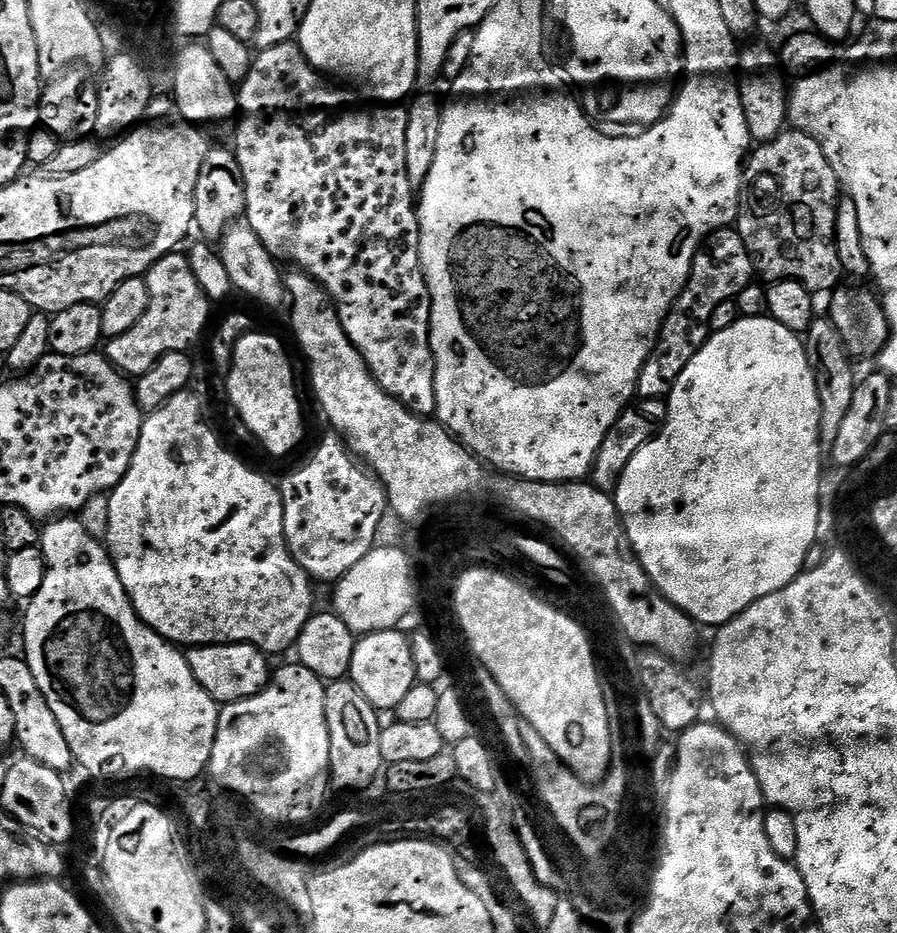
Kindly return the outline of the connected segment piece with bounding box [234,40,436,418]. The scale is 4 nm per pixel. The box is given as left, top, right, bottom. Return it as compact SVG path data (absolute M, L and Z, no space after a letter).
M287 40L278 46L259 49L259 51L255 53L252 65L250 66L250 74L246 74L243 84L239 85L238 88L238 121L240 120L240 125L236 128L236 144L234 143L238 166L242 166L242 178L246 186L246 206L244 207L246 223L249 228L254 230L254 234L258 234L258 238L262 238L262 246L266 246L266 250L271 256L275 256L277 261L280 262L289 260L292 266L295 266L299 271L306 273L307 276L314 277L316 283L321 284L325 292L332 297L332 302L336 306L336 313L340 319L341 326L346 330L346 334L350 338L352 345L362 354L362 358L366 362L366 366L371 370L372 376L378 382L378 386L382 386L382 390L386 390L386 394L390 394L398 402L402 402L411 412L415 412L417 416L428 418L436 411L436 395L434 394L436 359L432 353L432 343L430 342L432 299L430 298L430 290L428 289L428 283L422 270L422 262L420 261L420 218L418 215L418 204L414 199L412 183L406 174L406 122L408 121L408 109L404 106L373 106L371 103L368 103L369 105L363 104L363 102L355 96L355 94L357 95L355 91L352 91L353 93L343 92L340 88L331 88L327 82L329 83L321 73L317 72L316 69L309 64L308 59L304 56L304 52L300 49L299 43Z

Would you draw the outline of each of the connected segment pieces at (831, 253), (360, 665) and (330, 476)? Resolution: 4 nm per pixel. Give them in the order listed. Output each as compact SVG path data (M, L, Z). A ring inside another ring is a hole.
M785 130L773 140L763 141L757 148L760 149L757 152L755 149L746 160L744 186L740 194L740 215L734 225L742 242L746 242L755 275L764 282L797 280L813 294L831 293L841 283L842 277L834 230L842 185L834 174L834 166L826 162L822 146L818 146L818 142L814 142L814 138L805 132Z
M391 628L385 632L371 632L369 636L359 637L356 642L350 679L358 686L358 690L362 690L366 702L370 702L378 710L384 710L384 708L394 710L398 706L398 702L402 702L403 696L418 683L414 670L412 641L407 635L403 636L402 633L403 631Z
M332 436L313 450L312 457L297 472L278 484L284 507L286 546L294 562L316 582L335 582L354 570L377 547L376 535L384 512L389 511L388 496L378 477L352 455L347 444Z

